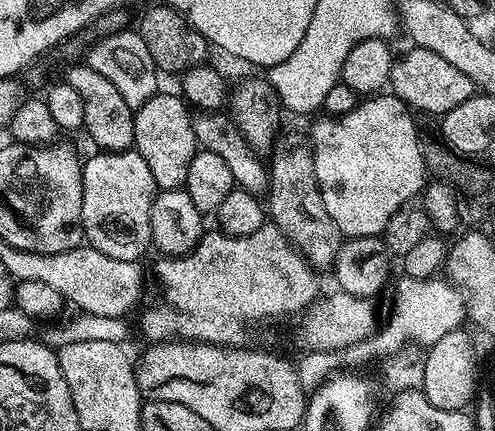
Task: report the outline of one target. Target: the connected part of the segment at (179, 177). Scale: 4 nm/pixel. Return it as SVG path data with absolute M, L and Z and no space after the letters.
M157 93L134 111L134 141L132 147L146 161L157 188L160 191L179 191L190 173L190 161L194 161L198 144L194 125L194 115L179 94Z

